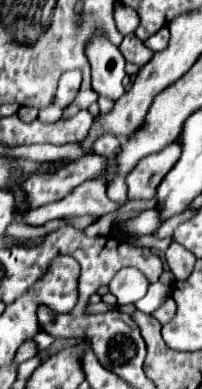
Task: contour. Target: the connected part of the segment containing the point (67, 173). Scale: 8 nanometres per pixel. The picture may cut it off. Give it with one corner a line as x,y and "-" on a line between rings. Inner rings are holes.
92,154
74,160
70,166
58,170
58,174
42,174
42,178
30,178
30,182
22,184
22,192
30,208
40,208
44,204
62,200
86,180
104,176
104,182
110,184
116,178
116,174
116,160
106,160
104,156
100,158
98,154

